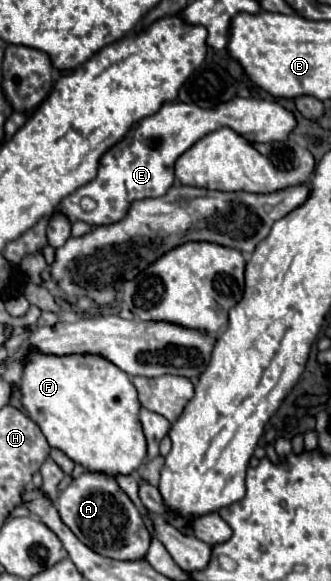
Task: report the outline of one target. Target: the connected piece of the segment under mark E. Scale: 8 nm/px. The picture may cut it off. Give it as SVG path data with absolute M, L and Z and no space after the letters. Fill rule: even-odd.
M235 99L229 103L219 103L215 109L201 109L187 103L165 103L155 115L141 119L117 145L113 145L99 163L99 173L93 181L79 187L75 193L67 195L55 213L63 213L71 223L85 221L91 227L111 225L121 221L131 201L147 197L163 197L175 181L173 165L181 153L185 153L193 143L203 135L231 127L251 143L269 143L269 141L287 141L291 131L297 127L295 115L279 105L277 101L265 99ZM91 197L97 207L93 211L81 209L81 199Z

